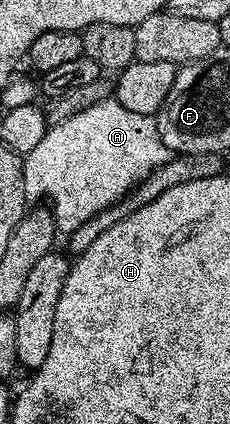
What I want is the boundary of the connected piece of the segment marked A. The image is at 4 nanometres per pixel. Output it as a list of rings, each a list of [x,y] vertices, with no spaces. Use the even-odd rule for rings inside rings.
[[[105,100],[86,108],[86,112],[78,112],[78,116],[70,116],[70,120],[49,125],[42,141],[29,154],[23,155],[24,192],[29,199],[45,194],[52,201],[48,202],[57,231],[67,236],[98,212],[114,205],[122,195],[146,180],[150,172],[167,162],[169,157],[170,152],[162,144],[160,133],[156,130],[155,117],[130,112],[130,108],[122,108],[115,100]]]

